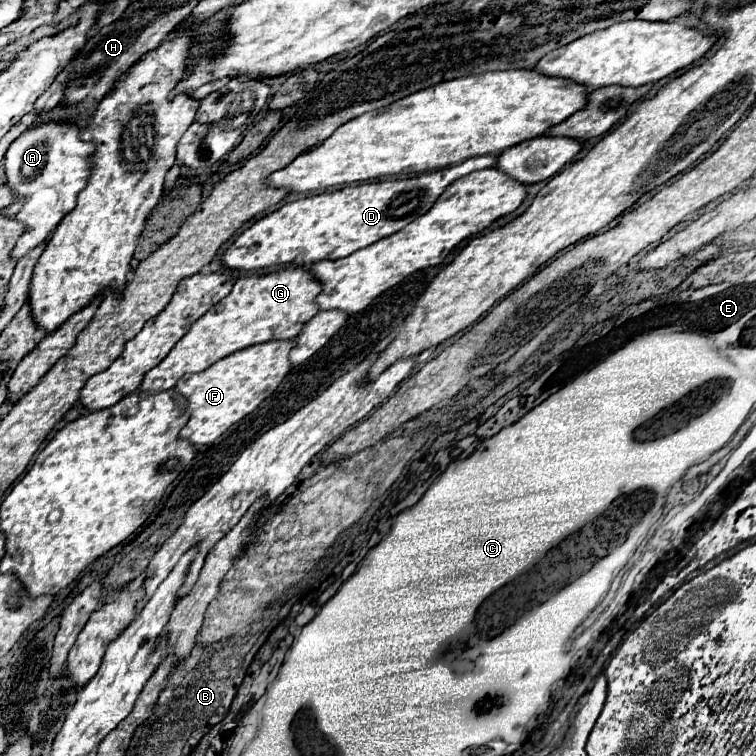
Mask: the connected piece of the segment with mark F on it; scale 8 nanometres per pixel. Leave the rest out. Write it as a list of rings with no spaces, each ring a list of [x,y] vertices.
[[[270,341],[260,345],[250,345],[246,349],[240,349],[208,369],[192,375],[184,375],[176,381],[176,391],[184,393],[188,399],[190,419],[180,429],[180,439],[190,441],[194,447],[214,443],[222,433],[227,432],[236,421],[244,419],[268,393],[276,391],[276,385],[280,385],[282,377],[290,371],[288,351],[292,349],[292,341]]]

